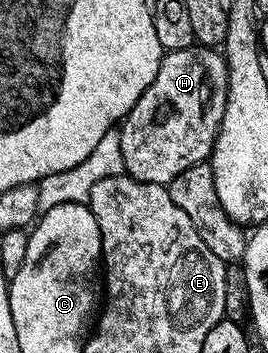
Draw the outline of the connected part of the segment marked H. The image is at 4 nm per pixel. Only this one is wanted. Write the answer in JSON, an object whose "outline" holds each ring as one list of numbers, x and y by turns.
{"outline":[[193,46,165,52,154,82,118,128,125,173,138,182,166,186,182,170,205,163,212,155,227,93,228,61,215,47]]}

